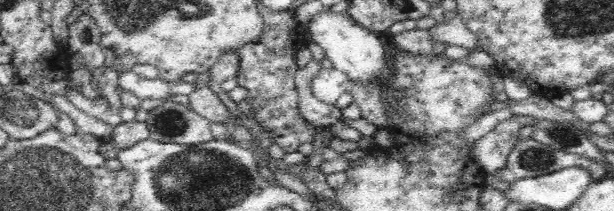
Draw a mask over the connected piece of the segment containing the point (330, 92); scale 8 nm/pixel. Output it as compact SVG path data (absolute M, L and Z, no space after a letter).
M321 68L313 78L313 96L327 104L335 104L339 97L349 89L347 75L338 69Z

